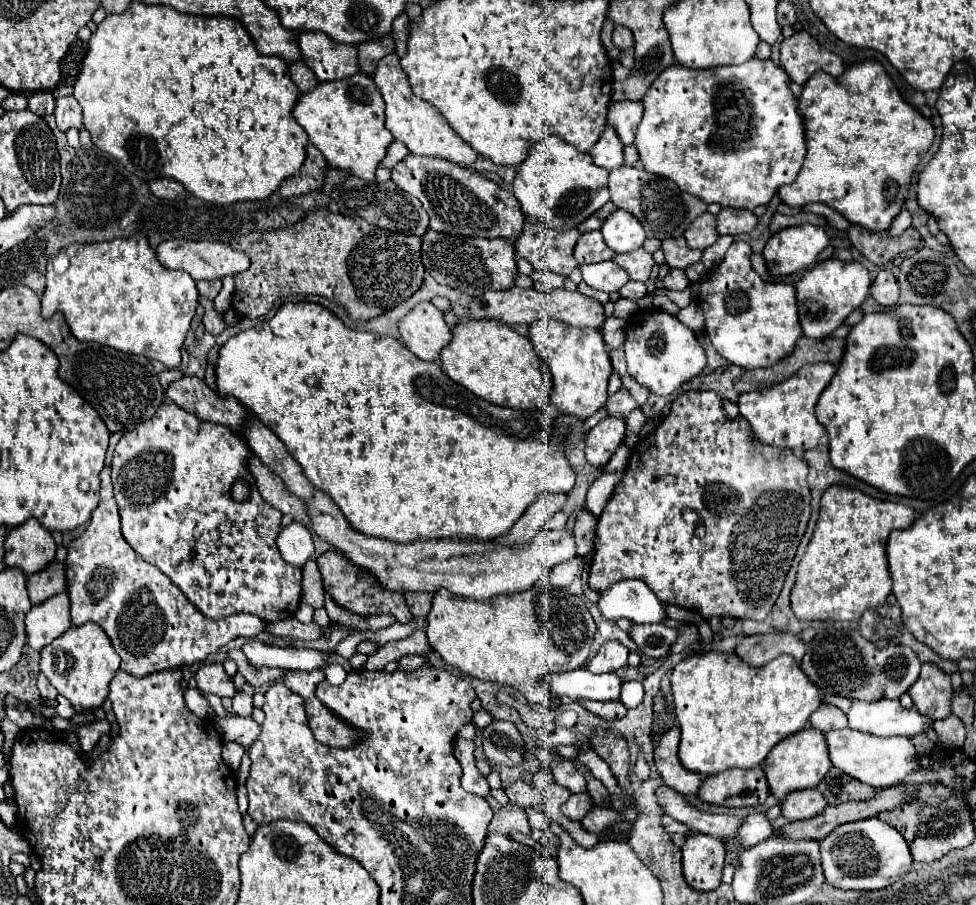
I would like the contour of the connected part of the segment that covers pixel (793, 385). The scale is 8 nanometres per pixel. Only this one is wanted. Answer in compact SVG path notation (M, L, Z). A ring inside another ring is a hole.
M828 362L808 364L806 368L800 368L788 380L762 388L762 392L754 390L754 392L740 394L738 398L740 414L750 422L756 438L762 444L784 448L784 450L790 448L794 454L804 454L806 450L816 448L826 432L824 426L814 416L814 404L818 396L822 394L822 390L828 386L834 372L836 372L836 366Z

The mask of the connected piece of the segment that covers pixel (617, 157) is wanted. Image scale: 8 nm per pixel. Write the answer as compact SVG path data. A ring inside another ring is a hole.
M608 122L602 136L590 150L590 158L596 166L602 166L606 170L618 168L624 164L622 160L622 142L618 140L618 134L614 132L614 126Z

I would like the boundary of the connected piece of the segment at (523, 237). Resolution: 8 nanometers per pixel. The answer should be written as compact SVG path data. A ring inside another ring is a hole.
M524 222L522 234L514 240L516 254L526 258L536 272L554 272L568 276L578 264L572 256L574 244L580 232L572 230L550 230L542 222Z

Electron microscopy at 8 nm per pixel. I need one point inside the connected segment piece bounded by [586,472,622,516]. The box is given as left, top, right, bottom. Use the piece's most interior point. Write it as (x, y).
(601, 490)

